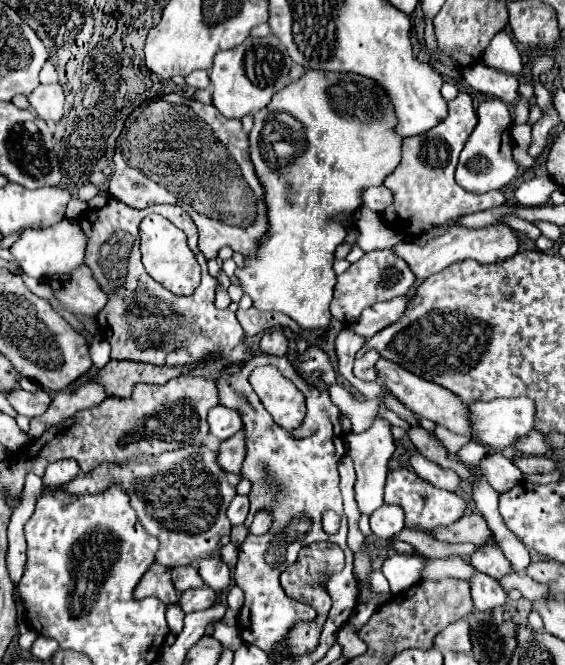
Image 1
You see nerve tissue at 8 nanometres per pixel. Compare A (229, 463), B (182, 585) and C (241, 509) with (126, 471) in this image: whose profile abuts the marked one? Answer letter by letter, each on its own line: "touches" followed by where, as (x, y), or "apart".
A: touches (222, 468)
B: touches (180, 565)
C: touches (226, 511)

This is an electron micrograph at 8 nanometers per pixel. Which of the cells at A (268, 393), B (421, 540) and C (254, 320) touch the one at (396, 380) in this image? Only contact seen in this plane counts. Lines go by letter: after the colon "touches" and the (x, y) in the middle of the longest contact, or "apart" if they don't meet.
A: apart
B: apart
C: apart

